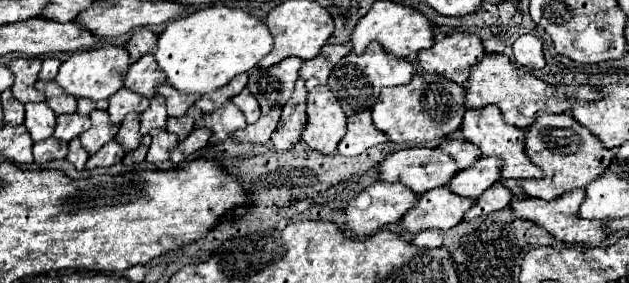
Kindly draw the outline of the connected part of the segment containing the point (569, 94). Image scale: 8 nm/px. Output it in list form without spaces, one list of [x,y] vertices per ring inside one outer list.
[[[485,54],[485,58],[471,66],[471,74],[465,86],[465,106],[479,108],[487,104],[497,104],[505,122],[527,128],[537,114],[543,112],[569,112],[569,100],[597,100],[599,92],[591,86],[553,86],[533,74],[519,68],[505,54]]]

